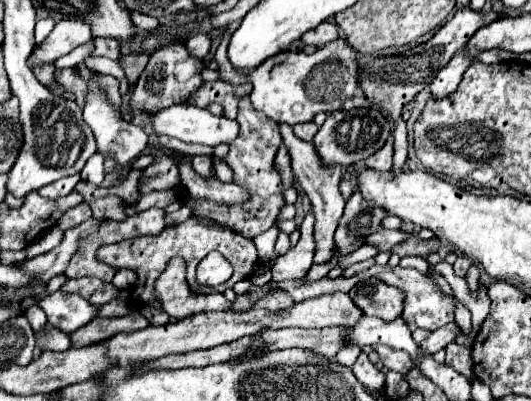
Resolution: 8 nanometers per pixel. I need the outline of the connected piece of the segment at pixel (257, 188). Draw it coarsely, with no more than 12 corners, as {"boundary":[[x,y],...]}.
{"boundary":[[238,102],[238,138],[224,162],[250,198],[240,204],[178,200],[254,238],[274,226],[286,204],[274,158],[278,124]]}

